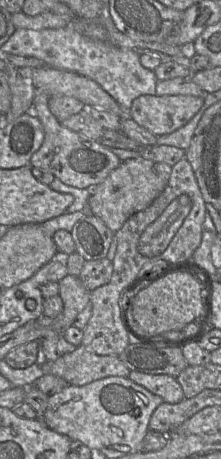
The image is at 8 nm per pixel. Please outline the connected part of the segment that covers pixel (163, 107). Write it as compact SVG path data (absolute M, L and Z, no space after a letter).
M141 95L132 102L129 113L141 127L161 136L187 124L203 104L203 96Z

